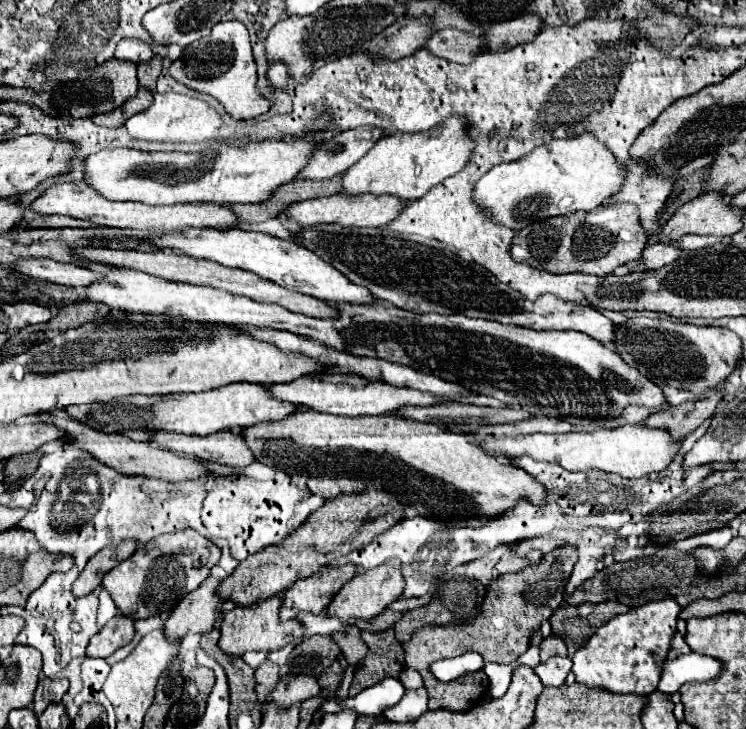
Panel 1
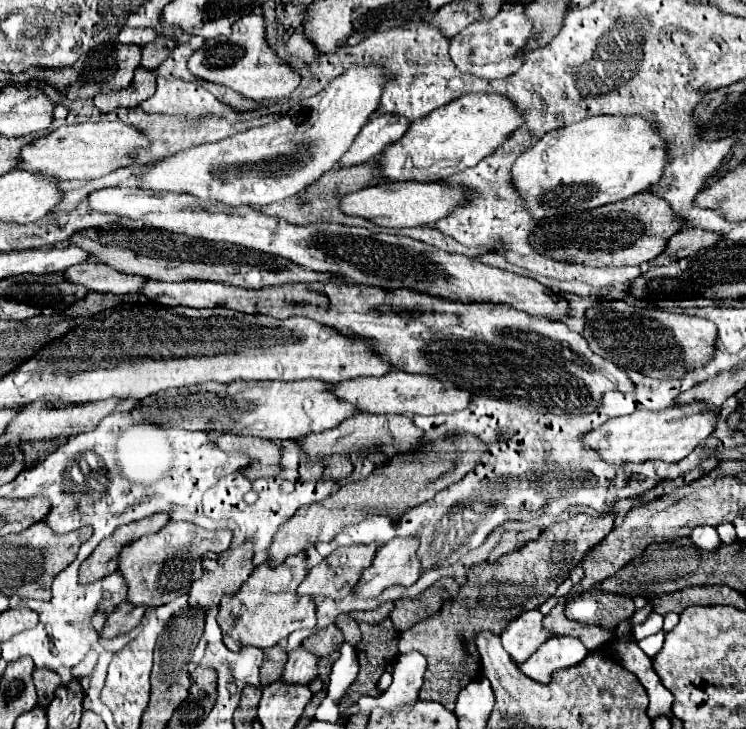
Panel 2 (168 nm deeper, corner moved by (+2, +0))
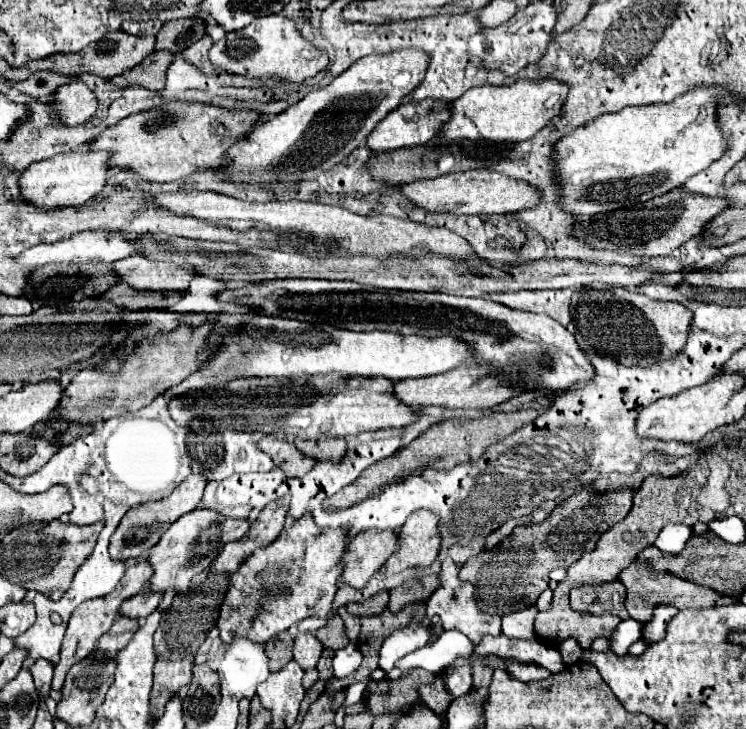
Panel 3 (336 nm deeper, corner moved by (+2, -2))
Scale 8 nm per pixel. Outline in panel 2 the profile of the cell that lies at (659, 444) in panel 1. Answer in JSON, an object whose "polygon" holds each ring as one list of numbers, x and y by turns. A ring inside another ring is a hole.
{"polygon":[[694,401,690,405,670,405,660,411,636,411,624,417,616,417,606,421,602,427,584,435,584,441,594,447,602,459,622,465,628,461,648,461,662,459,666,463,676,463,690,455,696,445,706,439,716,429,720,409,710,409,702,401]]}

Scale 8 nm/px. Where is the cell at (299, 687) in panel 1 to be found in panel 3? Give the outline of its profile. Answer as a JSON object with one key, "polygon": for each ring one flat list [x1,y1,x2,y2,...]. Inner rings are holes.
{"polygon":[[298,633,294,641,294,661,302,669,314,669,322,653,322,643,312,633]]}

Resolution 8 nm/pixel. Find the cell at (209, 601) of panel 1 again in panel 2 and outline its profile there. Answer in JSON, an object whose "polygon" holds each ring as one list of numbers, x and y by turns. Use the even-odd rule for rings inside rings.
{"polygon":[[244,541,242,545,230,547,218,555,208,553,204,559,204,573,190,589,190,605,200,605,204,611,208,611,210,605,218,605,224,595,238,591,254,569,252,559,252,541]]}

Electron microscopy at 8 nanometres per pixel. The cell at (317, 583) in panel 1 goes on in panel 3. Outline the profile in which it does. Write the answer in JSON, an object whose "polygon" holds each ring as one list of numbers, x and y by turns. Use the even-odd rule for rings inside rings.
{"polygon":[[392,531,358,533,346,547,342,557,342,581,354,589,362,589,368,579,382,567,398,545]]}

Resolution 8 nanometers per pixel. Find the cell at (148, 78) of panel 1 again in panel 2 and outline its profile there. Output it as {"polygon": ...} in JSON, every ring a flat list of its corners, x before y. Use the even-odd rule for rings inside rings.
{"polygon":[[158,35,150,45,146,45,142,49,142,67,146,69,158,69,158,65,172,53,172,49,176,47,174,39,168,39,164,35]]}

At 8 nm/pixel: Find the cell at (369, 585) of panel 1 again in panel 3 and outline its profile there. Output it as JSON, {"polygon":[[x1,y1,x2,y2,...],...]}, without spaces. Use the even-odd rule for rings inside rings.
{"polygon":[[416,511,398,533,398,549,380,569,384,575,402,573,410,567,428,567,440,551,438,517,430,511]]}

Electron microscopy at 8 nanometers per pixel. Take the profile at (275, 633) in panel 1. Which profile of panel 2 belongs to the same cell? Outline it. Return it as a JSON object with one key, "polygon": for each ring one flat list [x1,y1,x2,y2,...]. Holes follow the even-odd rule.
{"polygon":[[306,553,290,555,280,565,270,565,270,561,264,561,250,573,248,581,234,595,226,595,220,601,216,621,228,649,238,651,246,645,266,649,278,645,296,629,316,627,316,597,298,597,296,591,308,573,306,561]]}

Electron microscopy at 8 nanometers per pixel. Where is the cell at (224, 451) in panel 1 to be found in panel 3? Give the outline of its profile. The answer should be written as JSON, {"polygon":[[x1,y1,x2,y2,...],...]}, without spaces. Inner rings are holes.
{"polygon":[[264,435,264,439,258,441,260,451,268,453,272,457,272,461,276,463,276,467,280,471,284,471,288,477,302,477,306,471,310,471,314,467,314,459,302,455,294,443,290,443,288,439,278,439,272,435]]}

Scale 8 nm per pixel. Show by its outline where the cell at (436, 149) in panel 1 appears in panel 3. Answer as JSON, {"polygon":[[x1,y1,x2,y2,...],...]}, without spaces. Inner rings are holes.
{"polygon":[[516,81,512,87,474,87,460,99,450,103,450,119,440,127,438,147,468,141,494,141,494,143,520,143,536,135,552,117,560,113,568,87,558,81]]}

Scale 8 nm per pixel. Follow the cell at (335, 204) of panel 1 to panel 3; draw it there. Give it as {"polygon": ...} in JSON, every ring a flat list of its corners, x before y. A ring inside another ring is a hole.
{"polygon":[[464,171,464,173,448,173,436,179,424,179,406,183,400,187,400,193,422,207,428,213,444,213,444,215,494,215,494,213,514,213,526,207,538,205,538,191,528,183,518,183,516,179,506,179,506,175,494,175,492,171]]}

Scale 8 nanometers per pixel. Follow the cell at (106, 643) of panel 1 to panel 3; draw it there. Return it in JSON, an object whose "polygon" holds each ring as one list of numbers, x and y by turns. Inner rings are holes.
{"polygon":[[152,591,138,593,138,595,126,599,126,603,120,605,118,615,120,615,120,617,128,617,128,619,148,617,148,615,158,607,160,599,162,599,162,593,152,593]]}

